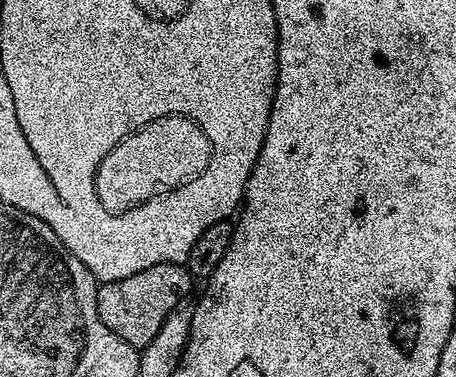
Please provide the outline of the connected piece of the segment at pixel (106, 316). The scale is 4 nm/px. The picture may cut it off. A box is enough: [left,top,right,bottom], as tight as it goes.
[96,262,192,348]

